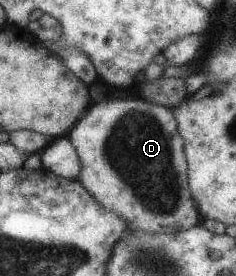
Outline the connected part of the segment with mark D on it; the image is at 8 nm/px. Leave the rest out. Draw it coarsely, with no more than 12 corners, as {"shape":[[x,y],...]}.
{"shape":[[91,104],[76,180],[128,231],[200,225],[173,112]]}

